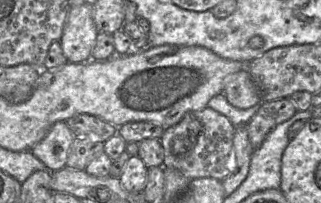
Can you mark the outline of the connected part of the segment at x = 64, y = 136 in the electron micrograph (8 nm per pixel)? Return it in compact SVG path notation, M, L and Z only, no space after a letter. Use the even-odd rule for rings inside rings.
M58 121L31 149L31 152L45 164L47 170L53 173L66 167L67 155L73 138L74 135L66 121Z

